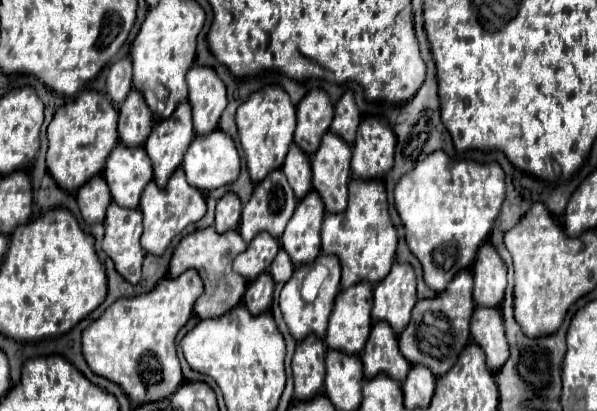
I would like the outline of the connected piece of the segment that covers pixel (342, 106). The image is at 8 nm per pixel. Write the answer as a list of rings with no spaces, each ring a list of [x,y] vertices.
[[[348,90],[336,102],[336,116],[332,120],[332,128],[330,130],[334,134],[338,134],[344,142],[352,144],[358,124],[360,124],[360,110],[358,110],[358,106],[354,102],[354,92]]]

